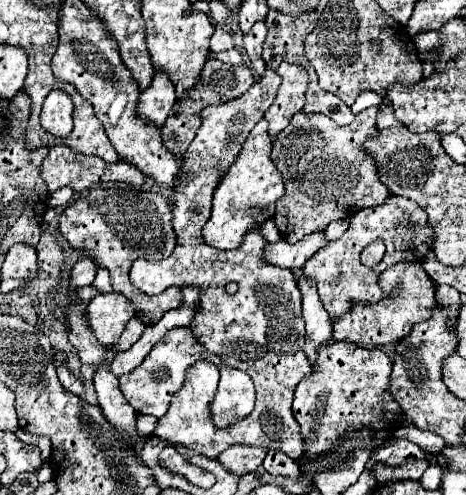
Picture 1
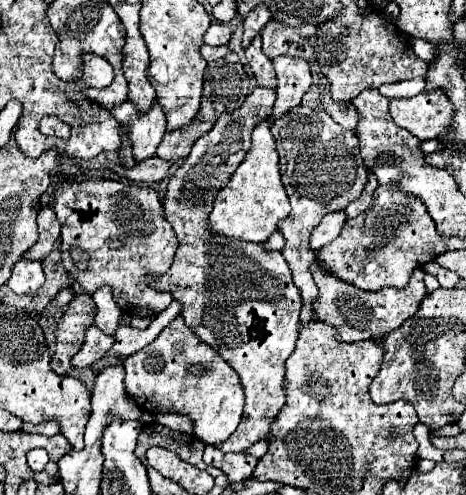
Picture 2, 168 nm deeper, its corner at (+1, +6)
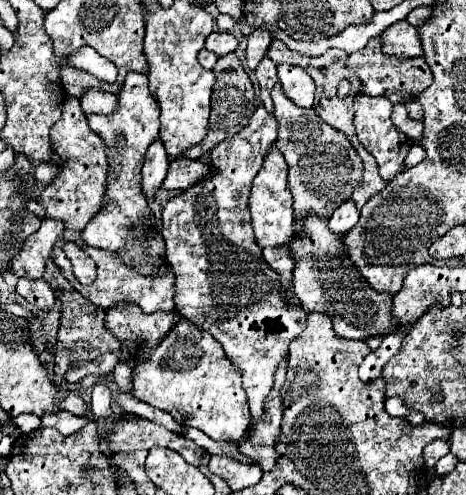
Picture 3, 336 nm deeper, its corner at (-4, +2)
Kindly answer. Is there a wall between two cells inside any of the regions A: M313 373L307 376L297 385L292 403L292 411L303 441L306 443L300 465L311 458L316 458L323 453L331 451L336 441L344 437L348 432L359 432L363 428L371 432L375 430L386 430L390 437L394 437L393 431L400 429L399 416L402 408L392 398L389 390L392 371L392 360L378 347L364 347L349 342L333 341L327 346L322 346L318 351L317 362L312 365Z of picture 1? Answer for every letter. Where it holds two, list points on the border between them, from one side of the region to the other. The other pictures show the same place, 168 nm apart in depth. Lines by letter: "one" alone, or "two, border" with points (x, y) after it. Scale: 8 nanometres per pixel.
A: one

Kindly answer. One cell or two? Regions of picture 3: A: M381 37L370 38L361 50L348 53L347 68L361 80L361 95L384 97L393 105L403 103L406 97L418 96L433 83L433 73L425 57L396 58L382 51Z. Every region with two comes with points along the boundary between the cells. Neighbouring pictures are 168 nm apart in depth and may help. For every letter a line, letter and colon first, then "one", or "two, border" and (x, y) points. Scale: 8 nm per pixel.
A: one

